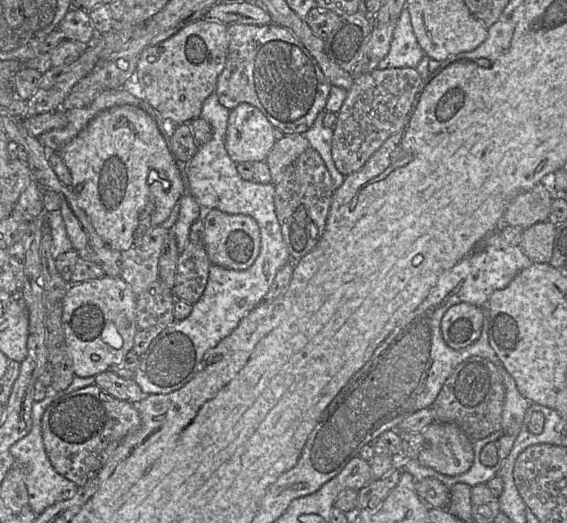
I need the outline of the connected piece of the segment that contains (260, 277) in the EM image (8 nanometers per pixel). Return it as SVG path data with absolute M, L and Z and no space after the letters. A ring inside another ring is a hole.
M216 93L203 102L200 117L212 127L212 138L199 145L194 157L185 163L189 181L189 193L184 194L173 207L169 217L160 225L175 237L181 254L190 241L191 225L203 219L204 212L217 209L227 214L244 214L256 220L260 229L260 251L254 263L246 270L231 270L211 264L206 288L200 299L192 305L188 317L175 321L165 328L140 356L133 380L144 395L168 394L188 383L199 370L205 355L222 339L231 334L240 321L264 300L277 272L290 261L281 227L275 213L275 185L246 181L237 171L237 164L225 148L225 135L230 110L224 107ZM180 205L175 225L171 224Z

